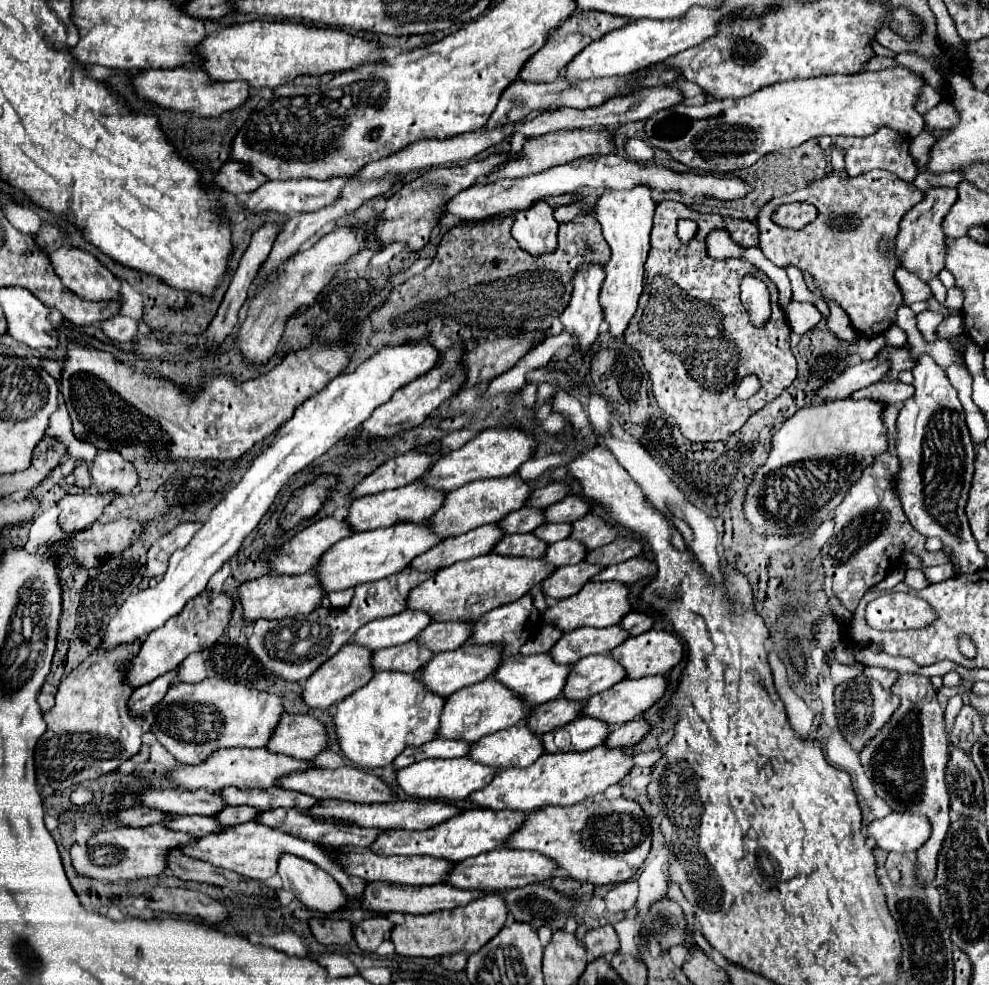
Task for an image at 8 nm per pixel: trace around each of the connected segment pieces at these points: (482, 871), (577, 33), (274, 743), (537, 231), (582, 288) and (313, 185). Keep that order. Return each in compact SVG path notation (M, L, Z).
M499 848L475 858L467 858L461 864L457 864L457 870L453 870L453 878L449 878L449 884L461 890L509 890L509 888L517 888L525 884L551 880L557 868L559 866L555 860L545 858L539 852Z
M577 12L571 18L567 18L555 32L553 38L547 40L547 44L543 46L541 52L537 52L521 70L521 80L525 82L549 82L553 78L557 78L559 70L565 68L585 46L589 46L591 42L599 40L601 36L605 36L611 30L617 30L621 26L625 26L625 18L617 18L613 14L605 14L605 12Z
M283 714L267 748L299 760L313 760L327 750L327 740L327 730L315 716Z
M537 202L537 206L531 206L529 210L519 210L515 212L515 218L511 236L525 252L531 256L541 256L557 250L559 224L547 202Z
M581 264L573 274L573 294L563 310L561 324L563 330L577 334L579 350L587 352L589 346L597 340L603 310L599 304L599 290L605 280L605 270L601 264Z
M341 178L329 182L313 182L313 180L273 182L271 180L267 182L267 186L261 186L261 190L249 194L249 200L243 204L255 212L261 210L275 210L279 214L313 212L329 206L329 202L335 202L345 184L347 182L341 182Z

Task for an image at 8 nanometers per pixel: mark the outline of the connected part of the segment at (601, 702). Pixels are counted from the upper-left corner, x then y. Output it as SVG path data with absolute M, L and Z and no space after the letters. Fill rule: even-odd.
M647 676L647 678L625 678L613 688L595 694L587 700L583 714L607 722L611 728L621 726L645 710L649 710L657 700L663 698L667 690L665 676Z

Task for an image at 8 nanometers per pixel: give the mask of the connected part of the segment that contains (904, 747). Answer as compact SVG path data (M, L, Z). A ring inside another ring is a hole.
M903 674L901 682L891 688L901 698L901 706L889 718L889 722L867 742L859 752L861 766L873 784L875 794L885 800L895 812L923 814L933 824L933 834L917 850L919 860L919 882L931 884L935 876L937 854L941 842L949 830L949 794L945 786L945 766L949 762L949 740L945 736L943 708L935 696L931 680L925 676Z

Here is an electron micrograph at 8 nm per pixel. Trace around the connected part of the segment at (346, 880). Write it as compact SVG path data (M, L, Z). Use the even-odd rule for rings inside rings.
M247 822L245 826L233 826L233 828L227 828L223 830L221 834L209 834L205 838L199 838L197 840L197 846L185 846L183 854L191 856L191 858L197 858L197 860L203 860L203 862L209 862L213 866L219 866L219 868L225 868L225 870L231 870L231 872L237 872L245 878L253 878L253 880L269 880L271 876L277 874L277 862L283 854L293 854L293 856L299 856L303 860L309 860L313 864L317 864L319 868L323 868L327 874L331 874L339 886L351 896L351 898L361 898L363 896L363 890L367 886L367 882L363 878L357 878L357 876L349 876L343 866L337 862L337 858L333 858L333 852L329 854L327 848L323 846L315 846L313 842L307 842L307 840L301 840L301 838L295 838L291 834L281 834L281 830L275 830L275 828L269 828L265 824L259 824L259 822Z

